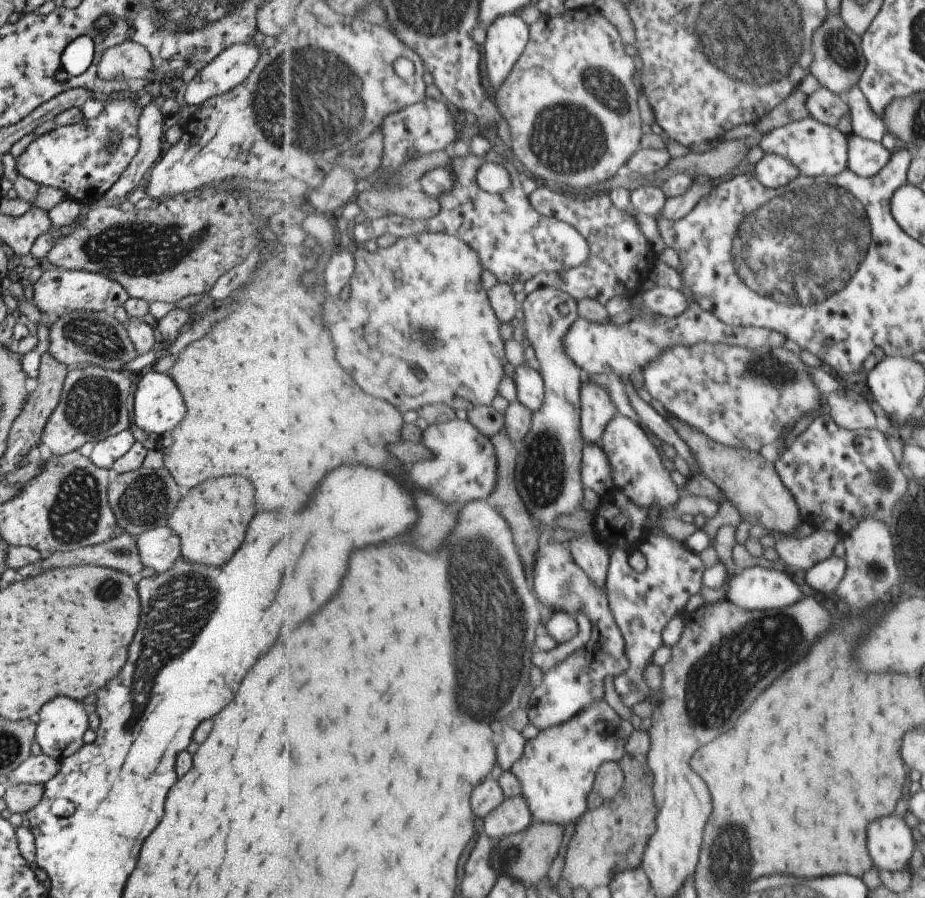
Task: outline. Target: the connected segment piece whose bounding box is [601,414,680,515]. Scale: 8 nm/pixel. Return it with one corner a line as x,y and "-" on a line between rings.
617,414
604,430
601,444
614,468
615,489
623,491
634,504
648,507
655,503
659,510
667,508
668,515
675,514
674,506
680,499
679,489
675,486
669,470
665,468
657,446
651,442
651,438
638,422

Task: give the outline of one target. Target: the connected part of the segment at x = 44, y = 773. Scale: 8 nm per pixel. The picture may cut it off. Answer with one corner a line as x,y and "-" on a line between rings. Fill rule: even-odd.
46,754
29,755
9,776
10,784
40,784
44,785
57,774
59,760

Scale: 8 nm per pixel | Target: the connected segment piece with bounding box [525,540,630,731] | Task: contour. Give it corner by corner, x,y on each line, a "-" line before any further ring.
553,540
541,542
540,549
536,554
536,561
532,566
531,578
541,604
551,615
559,612
573,616
583,613
591,619
593,625
592,639
589,640
587,646
576,650
557,668
544,673
541,684
527,694
525,707
529,722
533,723
540,731
544,731
565,724
594,702
603,701
605,698
605,678
609,674
625,672
629,668
630,660
626,653
625,637
610,607
607,586
600,587
595,584
595,581
577,564
565,543

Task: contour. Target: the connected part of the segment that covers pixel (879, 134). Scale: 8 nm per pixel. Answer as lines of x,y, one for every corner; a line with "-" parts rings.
858,84
852,86
845,93
845,98
850,106
853,134
881,142
889,132
888,126
885,126
886,122
874,111
863,89

